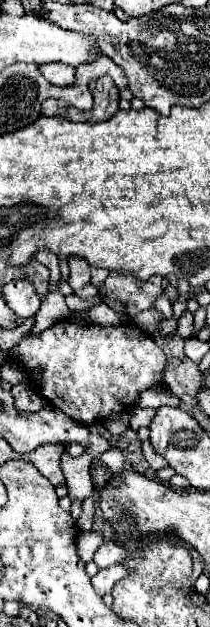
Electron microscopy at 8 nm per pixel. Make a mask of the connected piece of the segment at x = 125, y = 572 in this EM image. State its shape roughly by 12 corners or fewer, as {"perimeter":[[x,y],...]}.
{"perimeter":[[117,562],[91,578],[97,594],[109,594],[129,568]]}

